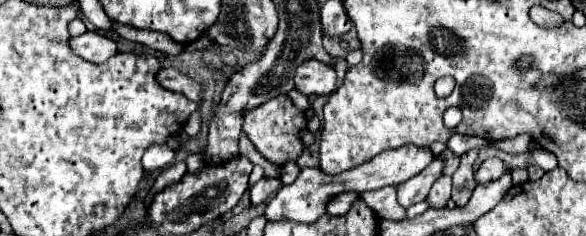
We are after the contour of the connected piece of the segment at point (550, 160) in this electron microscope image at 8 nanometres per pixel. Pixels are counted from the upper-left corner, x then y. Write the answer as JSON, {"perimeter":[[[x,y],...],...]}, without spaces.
{"perimeter":[[[535,148],[529,154],[529,164],[539,166],[543,170],[551,170],[551,168],[557,168],[557,158],[551,152],[543,150],[543,148]]]}

